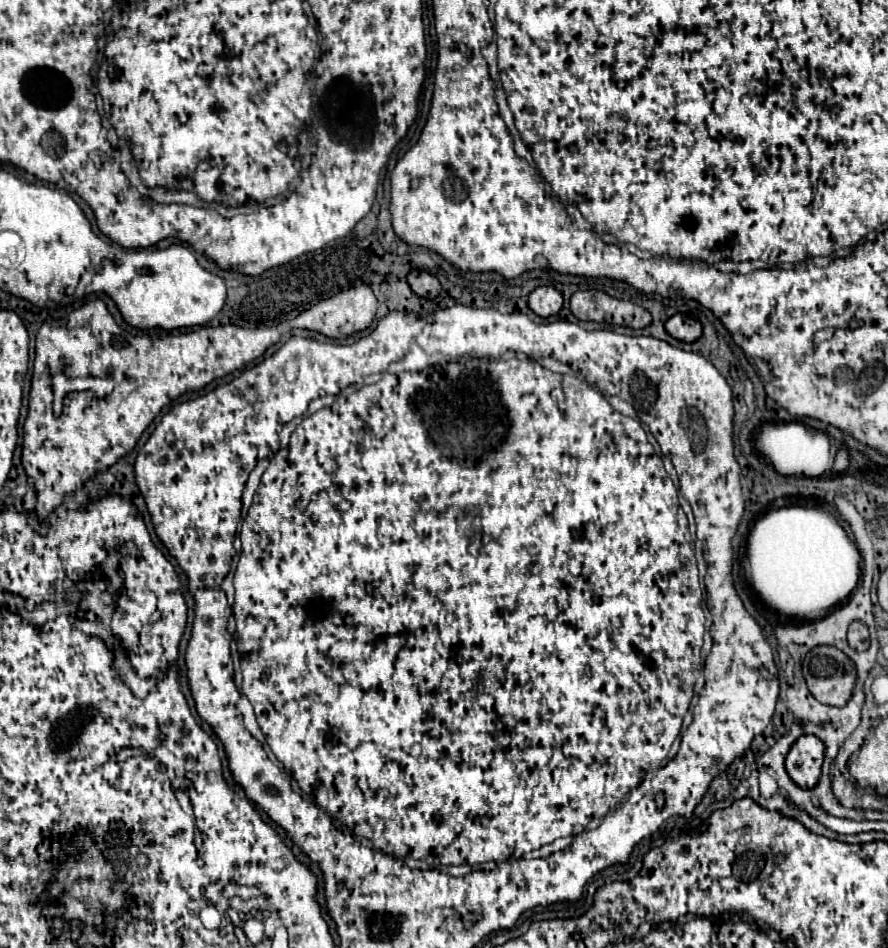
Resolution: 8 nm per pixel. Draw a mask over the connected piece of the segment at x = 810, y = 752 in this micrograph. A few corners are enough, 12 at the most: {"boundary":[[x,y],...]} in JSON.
{"boundary":[[801,736],[785,768],[801,788],[821,776],[825,744]]}

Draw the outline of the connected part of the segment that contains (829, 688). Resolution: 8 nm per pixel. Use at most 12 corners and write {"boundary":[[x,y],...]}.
{"boundary":[[835,646],[803,660],[809,692],[845,706],[857,682],[853,660]]}

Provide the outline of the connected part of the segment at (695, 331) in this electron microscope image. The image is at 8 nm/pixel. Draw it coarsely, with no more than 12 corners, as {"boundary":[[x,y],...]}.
{"boundary":[[675,314],[665,322],[667,332],[683,342],[701,336],[699,320]]}

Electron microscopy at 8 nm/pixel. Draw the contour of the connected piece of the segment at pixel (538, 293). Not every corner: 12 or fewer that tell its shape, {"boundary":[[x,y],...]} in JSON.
{"boundary":[[553,286],[529,294],[529,308],[541,318],[557,314],[563,296]]}

